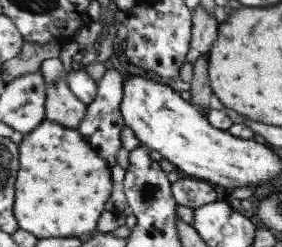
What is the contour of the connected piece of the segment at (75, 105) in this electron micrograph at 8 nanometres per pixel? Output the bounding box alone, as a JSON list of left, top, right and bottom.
[46,74,88,130]

